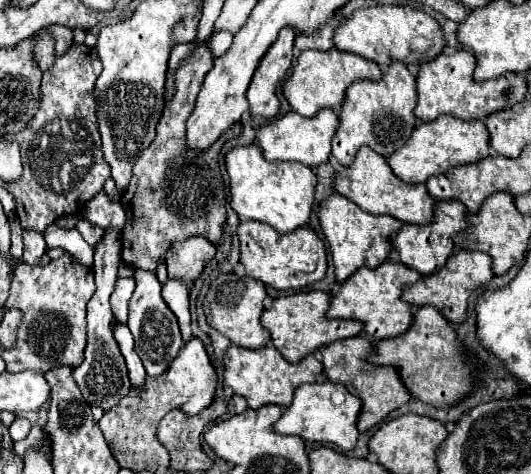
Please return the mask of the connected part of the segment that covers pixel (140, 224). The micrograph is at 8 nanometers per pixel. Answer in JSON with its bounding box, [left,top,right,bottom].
[121,37,243,273]

